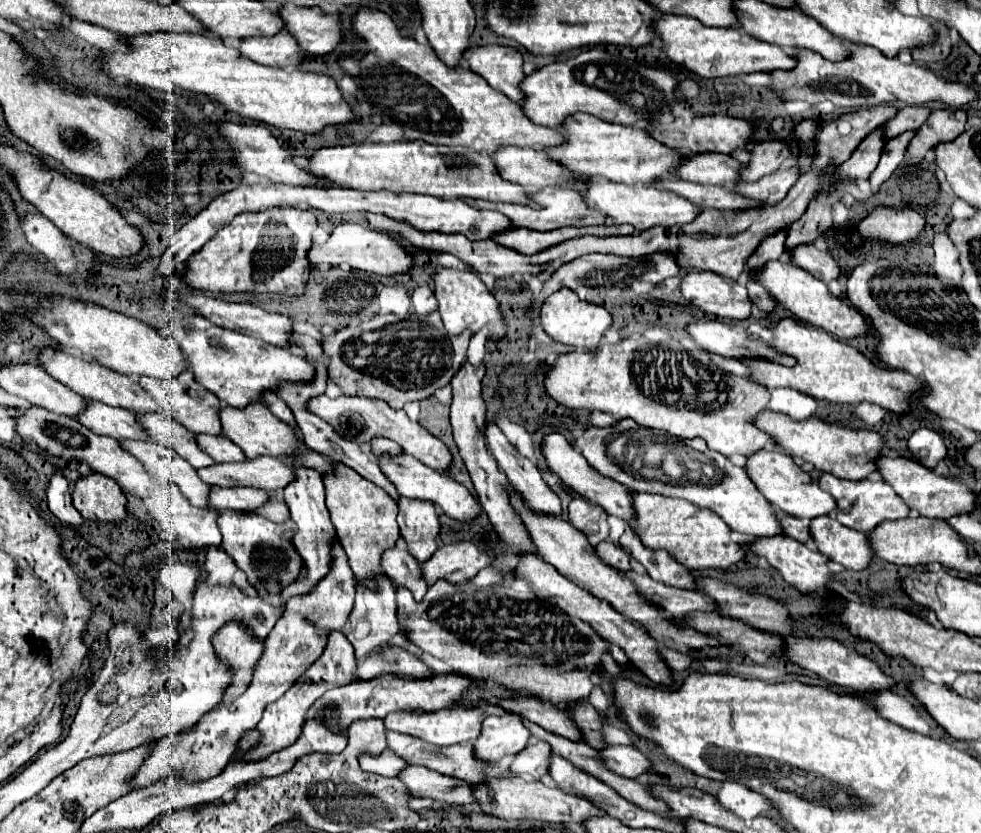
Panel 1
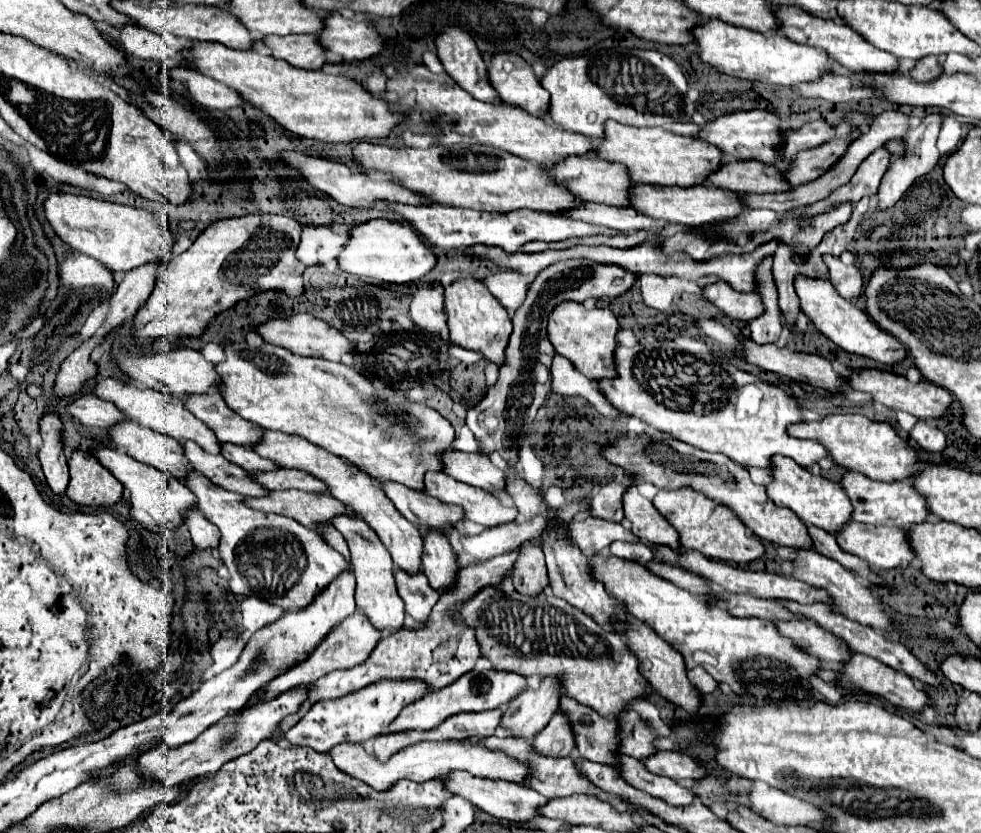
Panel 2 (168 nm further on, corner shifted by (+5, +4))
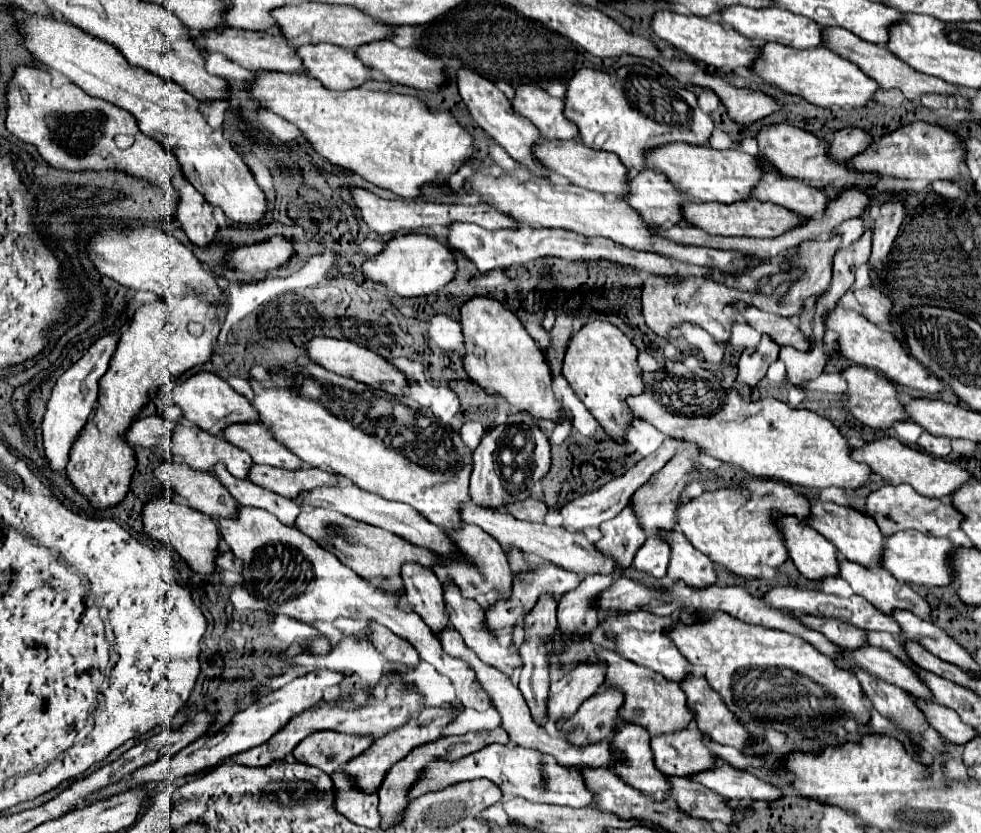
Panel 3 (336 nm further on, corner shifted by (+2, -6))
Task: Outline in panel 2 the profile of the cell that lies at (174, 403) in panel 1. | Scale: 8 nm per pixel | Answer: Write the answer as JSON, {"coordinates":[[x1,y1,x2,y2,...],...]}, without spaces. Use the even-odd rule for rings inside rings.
{"coordinates":[[218,391,202,393,202,395,192,393,182,399,184,399,186,409,190,413,194,413,194,417,198,417,206,427,210,427,214,431,218,441,252,445,262,435,254,423,250,423,250,421,238,417,238,413,234,413]]}

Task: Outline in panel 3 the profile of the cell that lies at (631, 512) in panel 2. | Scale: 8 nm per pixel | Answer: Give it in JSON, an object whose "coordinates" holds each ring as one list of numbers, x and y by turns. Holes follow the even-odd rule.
{"coordinates":[[669,531,659,533,665,535,665,539,673,539,673,559,669,561,667,577,671,581,683,581,687,587,693,589,705,589,715,585,717,575,715,567,709,557,705,557,701,551,697,551,683,533]]}

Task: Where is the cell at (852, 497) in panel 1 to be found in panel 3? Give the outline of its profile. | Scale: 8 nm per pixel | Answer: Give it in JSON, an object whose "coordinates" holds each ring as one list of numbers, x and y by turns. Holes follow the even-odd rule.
{"coordinates":[[883,485,881,489,873,491,867,497,867,515,875,519,885,537,907,529,915,529,925,535,947,537,951,531,961,529,963,521,963,515,953,507,951,499,931,499,919,495,911,485]]}

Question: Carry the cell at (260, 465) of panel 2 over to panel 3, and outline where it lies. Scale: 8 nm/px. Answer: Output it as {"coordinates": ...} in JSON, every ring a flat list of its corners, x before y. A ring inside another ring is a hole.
{"coordinates":[[253,465,249,477,253,483,287,499,297,499,301,493,321,485,337,485,337,475,313,467,305,467,301,471,285,471,269,465]]}

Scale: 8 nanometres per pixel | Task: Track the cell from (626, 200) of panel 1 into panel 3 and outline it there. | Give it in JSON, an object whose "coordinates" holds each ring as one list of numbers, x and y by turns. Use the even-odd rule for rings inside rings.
{"coordinates":[[749,199,745,203,687,203,685,205,685,219,693,227,699,227,711,235,725,235,725,237,761,237,771,239,777,235,783,235,785,231,791,231,807,221,807,217,799,217,797,213,775,205,775,203,763,203,759,199]]}

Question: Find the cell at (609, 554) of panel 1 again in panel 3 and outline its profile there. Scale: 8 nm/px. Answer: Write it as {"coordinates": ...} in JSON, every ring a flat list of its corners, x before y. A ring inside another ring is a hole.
{"coordinates":[[649,537,643,543,641,551,637,551,633,567,637,567,639,571,647,571,653,577,665,577,669,565,669,553,671,547,667,541,663,541,661,537]]}

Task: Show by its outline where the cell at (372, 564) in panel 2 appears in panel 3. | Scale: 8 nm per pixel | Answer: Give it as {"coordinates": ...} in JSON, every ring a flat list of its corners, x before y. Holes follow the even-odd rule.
{"coordinates":[[371,623,371,643,375,649,391,663,403,663,407,667,417,667,419,665,419,655,405,643,403,639,397,639,393,631,387,627,381,627,379,623]]}

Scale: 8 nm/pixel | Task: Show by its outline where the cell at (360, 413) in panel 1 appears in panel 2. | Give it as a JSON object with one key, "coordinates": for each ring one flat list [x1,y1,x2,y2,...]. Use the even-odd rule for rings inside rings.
{"coordinates":[[446,449,440,455,442,473,454,477,456,481,464,481,468,485,480,487,494,495,504,491,504,471,494,467,486,453,466,453,458,449]]}

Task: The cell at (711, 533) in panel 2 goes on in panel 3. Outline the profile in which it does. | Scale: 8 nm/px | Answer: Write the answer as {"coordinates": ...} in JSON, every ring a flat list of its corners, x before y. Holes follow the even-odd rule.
{"coordinates":[[747,475,737,487,703,493,693,501,683,503,677,517,677,529,713,563,719,563,741,577,761,579,763,565,779,567,789,559,779,529,779,519,789,515,805,521,811,519,811,501,783,481]]}

